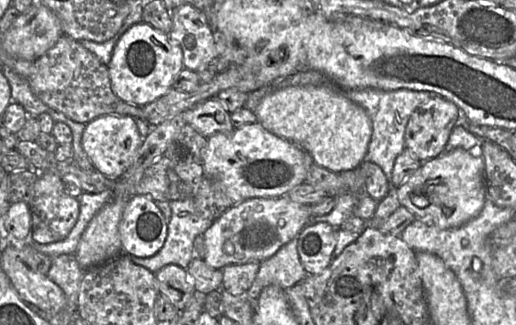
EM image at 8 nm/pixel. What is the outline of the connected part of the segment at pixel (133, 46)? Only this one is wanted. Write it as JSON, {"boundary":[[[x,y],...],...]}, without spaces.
{"boundary":[[[143,21],[133,25],[119,39],[113,50],[108,68],[111,87],[115,95],[128,104],[140,107],[152,103],[166,94],[172,88],[180,71],[185,69],[183,66],[183,52],[180,46],[172,42],[168,34],[153,28]]]}

